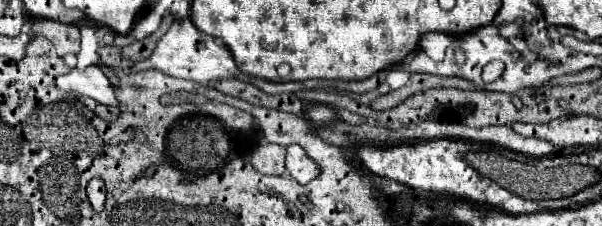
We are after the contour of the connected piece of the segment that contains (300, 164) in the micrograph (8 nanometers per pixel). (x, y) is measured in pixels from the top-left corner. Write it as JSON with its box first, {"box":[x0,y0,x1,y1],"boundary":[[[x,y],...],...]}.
{"box":[287,145,319,185],"boundary":[[[291,145],[291,147],[287,147],[287,173],[297,183],[305,185],[317,177],[319,169],[311,159],[307,159],[305,151],[299,145]]]}

